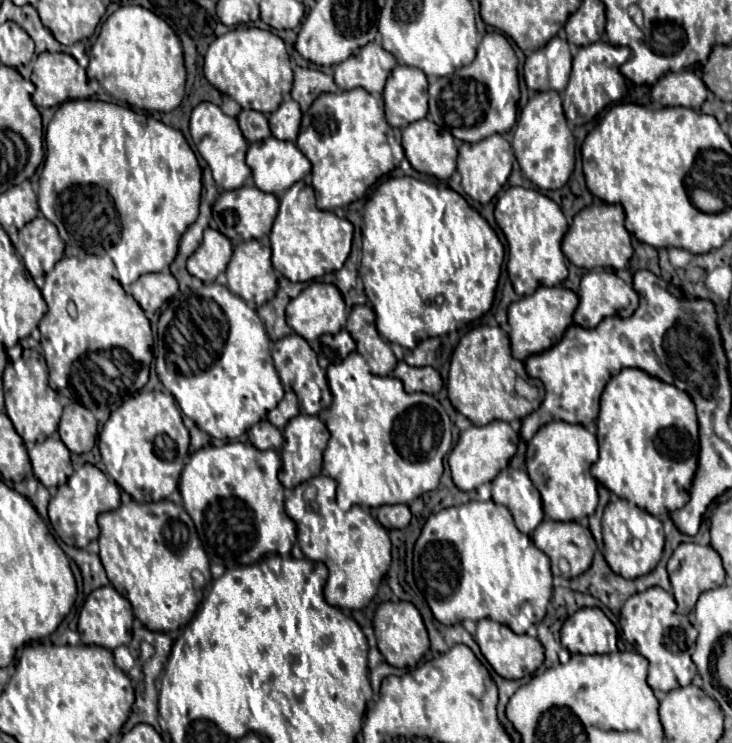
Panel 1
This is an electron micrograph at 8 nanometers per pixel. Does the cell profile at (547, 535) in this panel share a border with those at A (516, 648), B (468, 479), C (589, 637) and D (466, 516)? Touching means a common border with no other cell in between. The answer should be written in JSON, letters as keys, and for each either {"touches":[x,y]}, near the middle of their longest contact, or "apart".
{"A":"apart","B":"apart","C":"apart","D":{"touches":[539,548]}}

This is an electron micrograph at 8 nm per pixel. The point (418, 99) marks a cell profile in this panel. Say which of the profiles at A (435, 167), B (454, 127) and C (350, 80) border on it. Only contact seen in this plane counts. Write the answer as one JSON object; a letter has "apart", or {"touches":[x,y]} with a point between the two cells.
{"A":{"touches":[411,122]},"B":{"touches":[428,98]},"C":{"touches":[389,76]}}

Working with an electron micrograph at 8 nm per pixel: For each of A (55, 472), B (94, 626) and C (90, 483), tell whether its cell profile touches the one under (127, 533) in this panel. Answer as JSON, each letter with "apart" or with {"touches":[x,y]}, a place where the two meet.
{"A":"apart","B":{"touches":[127,599]},"C":{"touches":[98,521]}}

